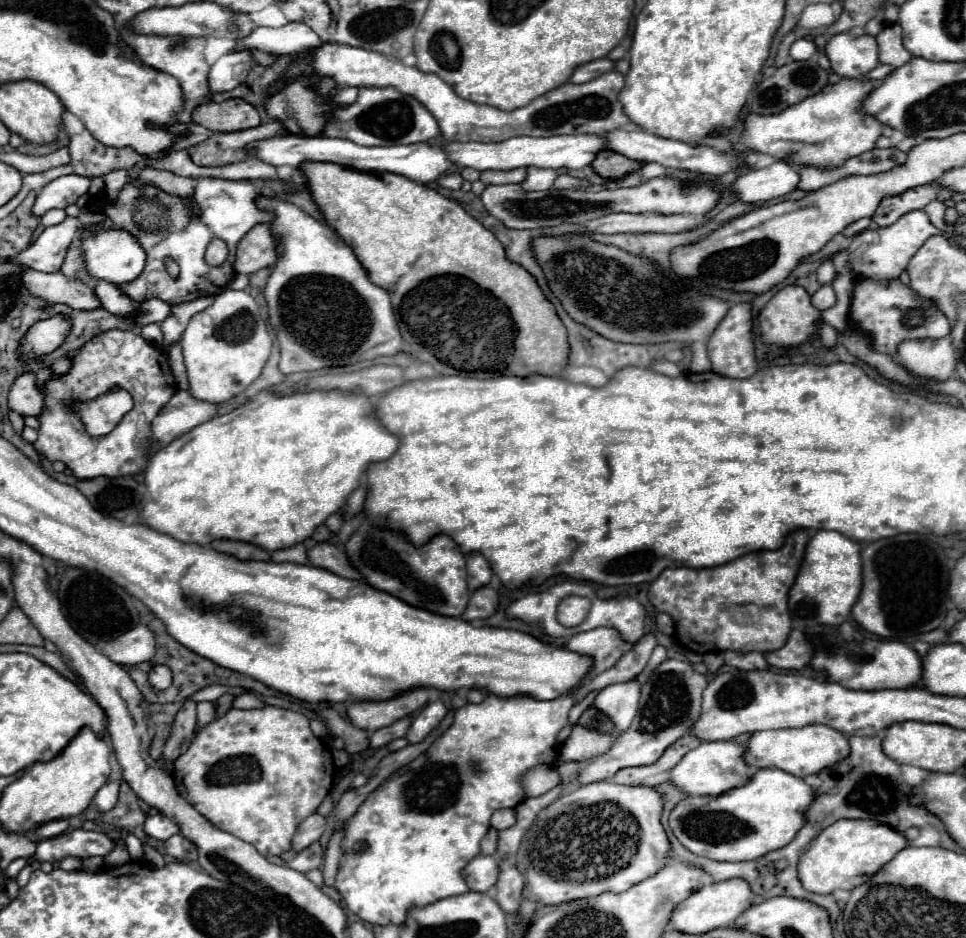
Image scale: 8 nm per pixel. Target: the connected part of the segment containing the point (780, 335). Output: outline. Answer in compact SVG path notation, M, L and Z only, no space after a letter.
M787 285L775 293L775 297L759 311L757 321L761 327L761 339L767 345L779 347L797 347L805 341L813 341L819 333L817 321L821 319L821 311L811 305L809 293L799 285Z

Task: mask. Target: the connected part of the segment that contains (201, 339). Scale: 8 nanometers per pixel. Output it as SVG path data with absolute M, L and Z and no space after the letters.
M225 289L225 295L217 295L211 307L191 317L179 345L185 357L189 395L217 405L243 393L261 375L273 341L255 299L249 293Z

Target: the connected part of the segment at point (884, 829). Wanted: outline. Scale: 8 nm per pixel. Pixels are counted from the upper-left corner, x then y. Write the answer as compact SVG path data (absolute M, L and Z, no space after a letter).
M843 819L819 833L807 853L803 853L799 859L799 879L807 891L821 895L829 895L837 889L851 891L867 883L887 861L891 861L891 857L895 857L895 853L907 845L907 839L889 825L879 825L871 819Z

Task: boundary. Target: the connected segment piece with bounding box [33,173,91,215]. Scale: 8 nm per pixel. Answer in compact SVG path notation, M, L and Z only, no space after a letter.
M75 173L53 179L39 191L37 201L33 205L33 213L43 215L49 209L73 205L81 195L85 195L89 191L89 185L91 185L91 177L83 177L83 175L75 175Z

